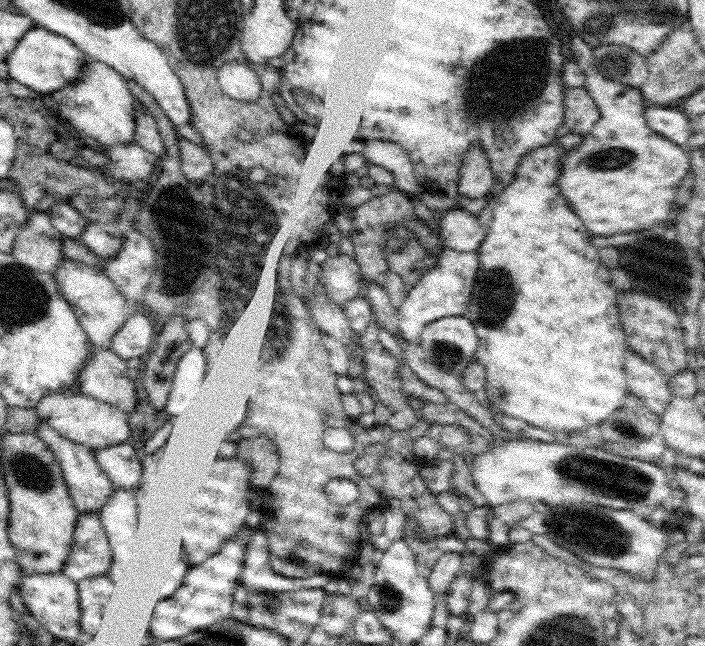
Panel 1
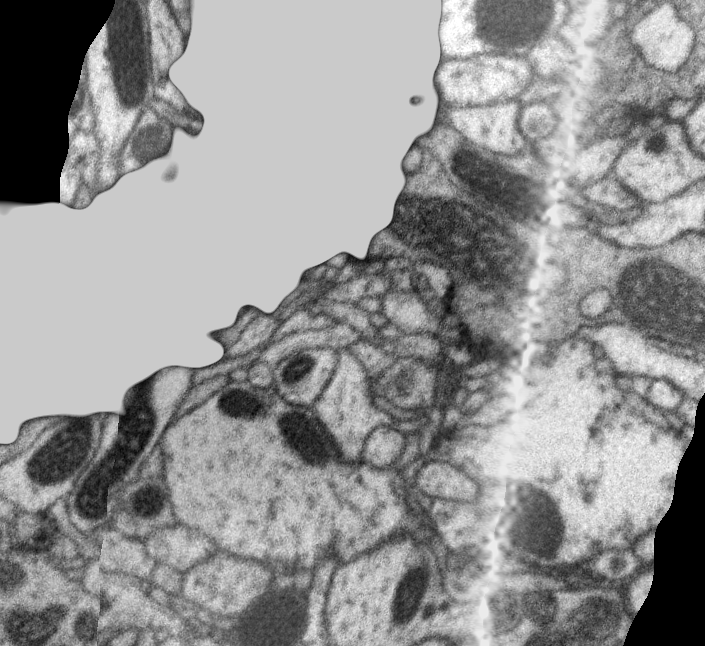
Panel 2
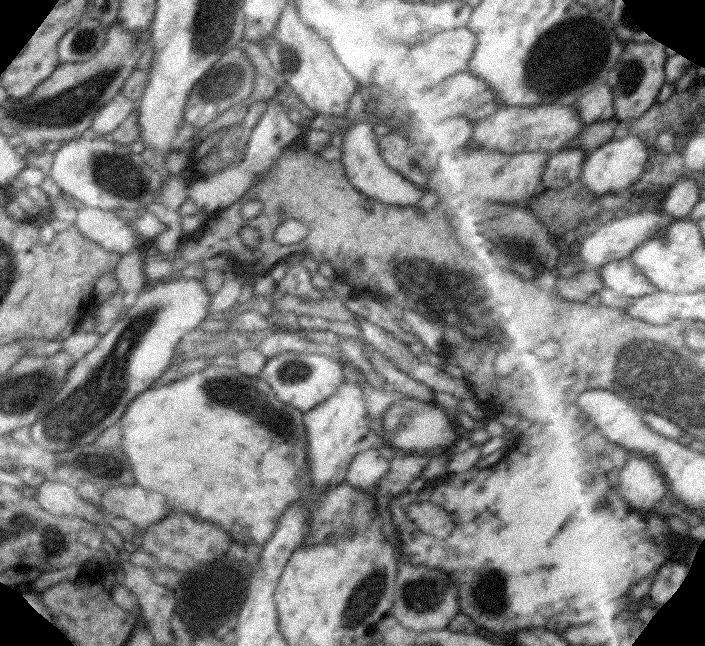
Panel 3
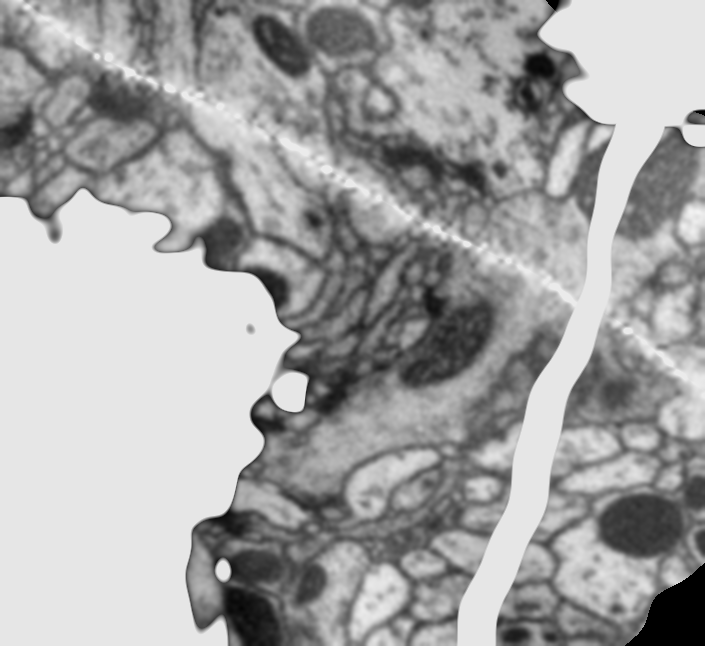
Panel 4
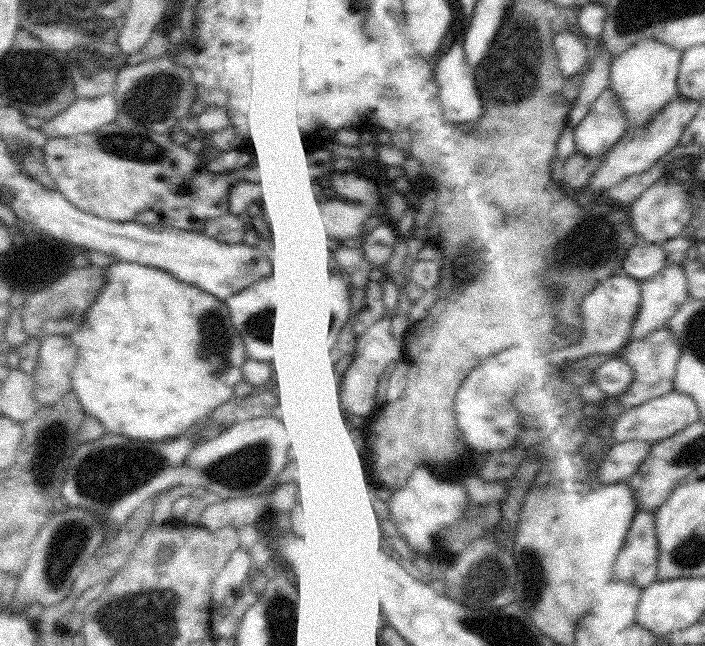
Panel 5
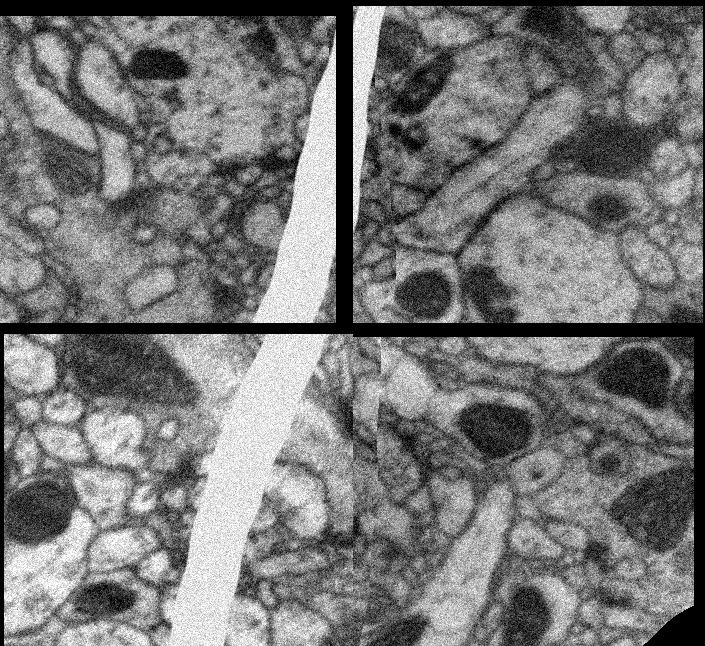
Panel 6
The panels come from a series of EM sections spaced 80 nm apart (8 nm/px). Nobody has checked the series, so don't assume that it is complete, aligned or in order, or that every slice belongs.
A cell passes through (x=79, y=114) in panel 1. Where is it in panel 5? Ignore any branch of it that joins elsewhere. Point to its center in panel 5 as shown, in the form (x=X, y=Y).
(x=646, y=75)

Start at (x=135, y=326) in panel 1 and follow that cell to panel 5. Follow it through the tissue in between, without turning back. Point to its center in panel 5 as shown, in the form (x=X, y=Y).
(x=614, y=377)

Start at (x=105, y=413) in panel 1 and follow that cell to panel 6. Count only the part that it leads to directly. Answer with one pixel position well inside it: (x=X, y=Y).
(x=111, y=550)

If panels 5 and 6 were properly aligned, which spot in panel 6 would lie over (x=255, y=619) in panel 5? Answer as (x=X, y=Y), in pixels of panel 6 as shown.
(x=550, y=581)

